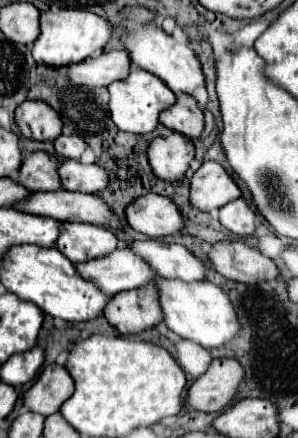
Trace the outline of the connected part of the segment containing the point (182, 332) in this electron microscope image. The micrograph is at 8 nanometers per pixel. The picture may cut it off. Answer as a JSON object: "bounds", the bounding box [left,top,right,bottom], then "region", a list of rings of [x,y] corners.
{"bounds":[153,277,241,349],"region":[[[155,277],[153,283],[159,285],[159,299],[161,309],[165,315],[167,327],[183,339],[195,341],[205,349],[219,349],[229,343],[241,331],[241,321],[235,313],[235,307],[227,293],[217,285],[203,281],[203,283],[179,283],[173,279],[159,279]]]}

